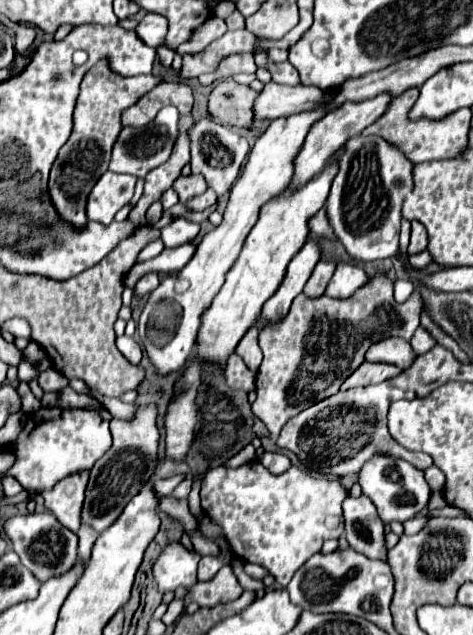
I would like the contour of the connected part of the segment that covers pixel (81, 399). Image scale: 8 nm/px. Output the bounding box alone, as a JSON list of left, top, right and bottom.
[57,386,103,408]

